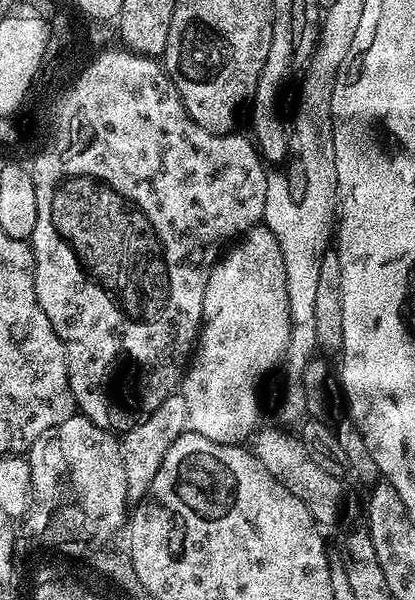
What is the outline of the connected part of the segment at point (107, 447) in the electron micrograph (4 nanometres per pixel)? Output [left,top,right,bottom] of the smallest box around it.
[46,413,128,521]

